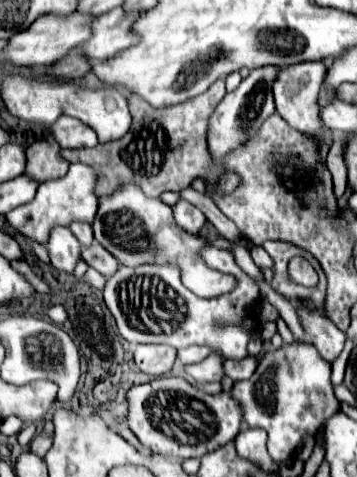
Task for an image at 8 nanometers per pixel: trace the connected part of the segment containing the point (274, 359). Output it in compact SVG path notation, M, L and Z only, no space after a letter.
M282 345L274 353L260 357L260 365L248 381L238 381L232 389L242 407L248 427L262 427L268 433L268 453L274 461L292 459L304 435L316 435L318 429L340 409L330 385L330 363L320 357L314 345Z

